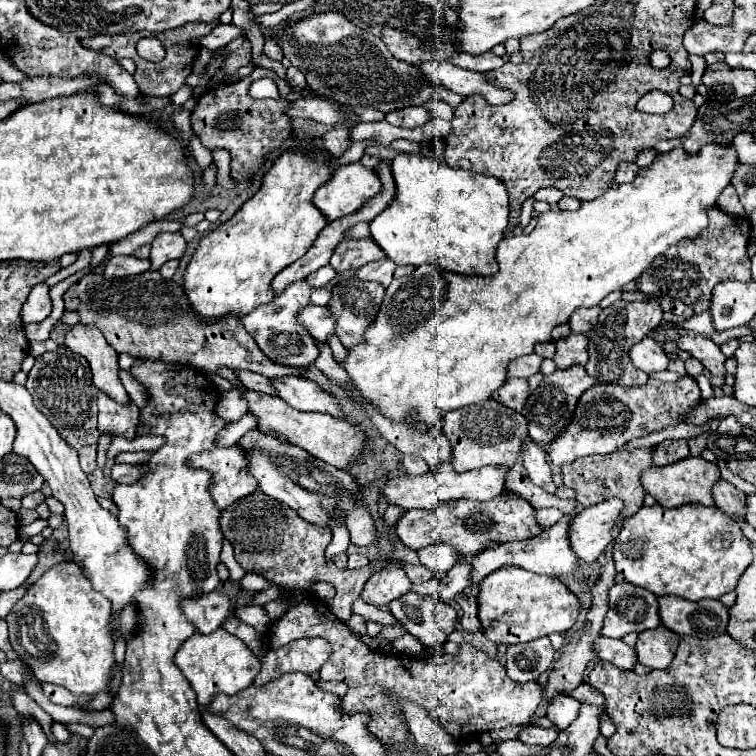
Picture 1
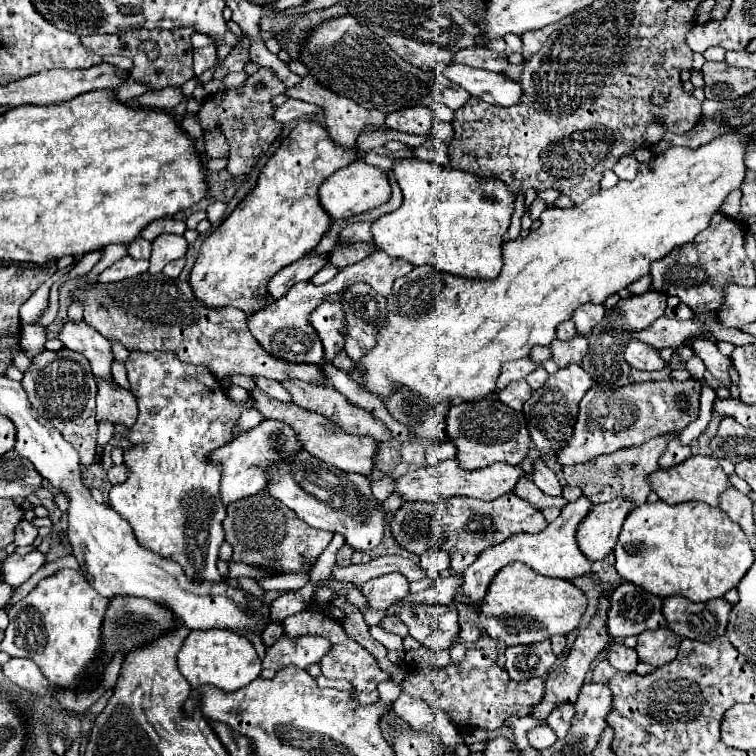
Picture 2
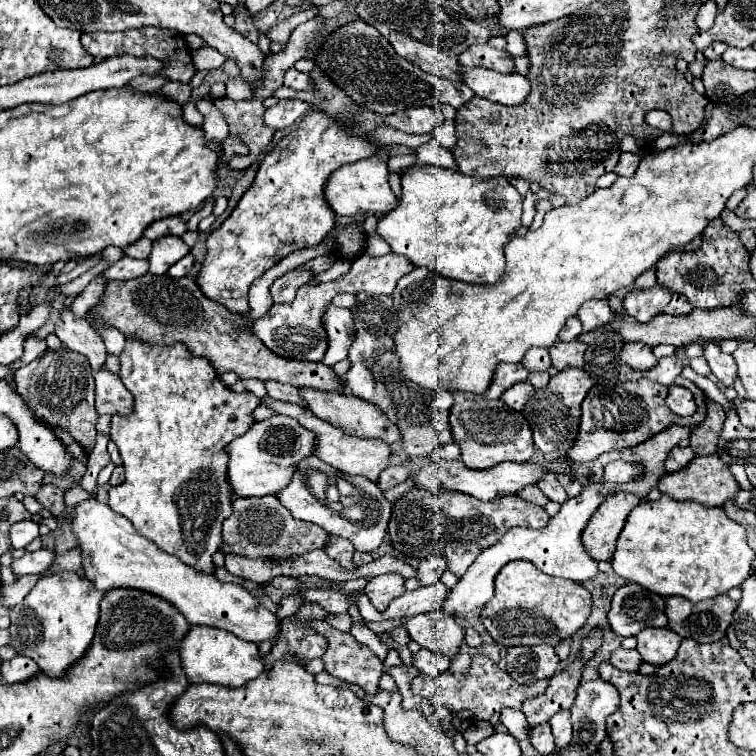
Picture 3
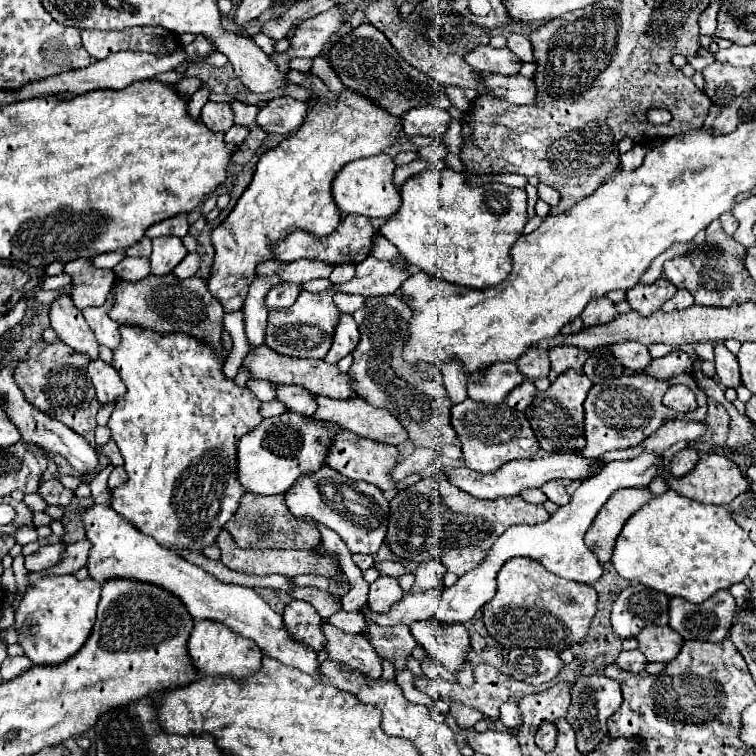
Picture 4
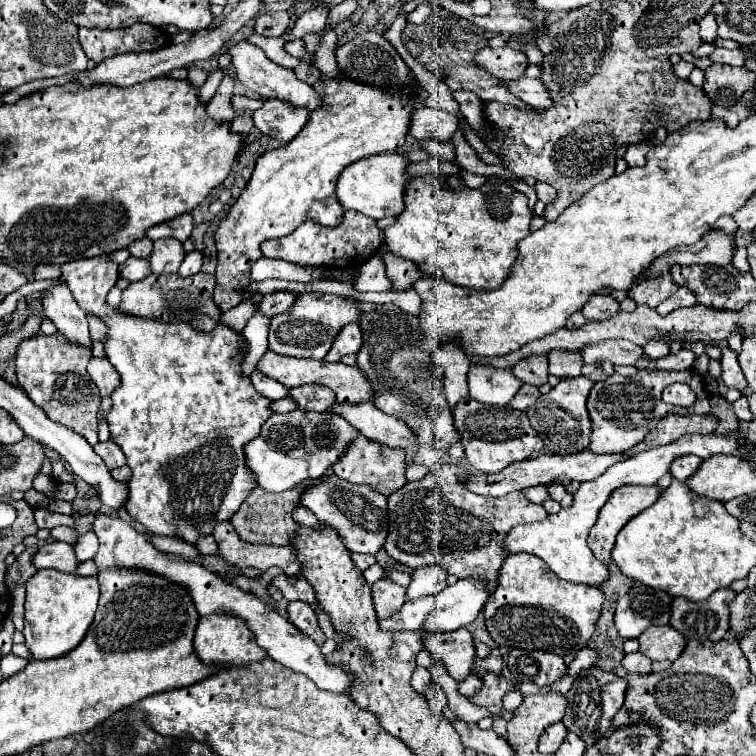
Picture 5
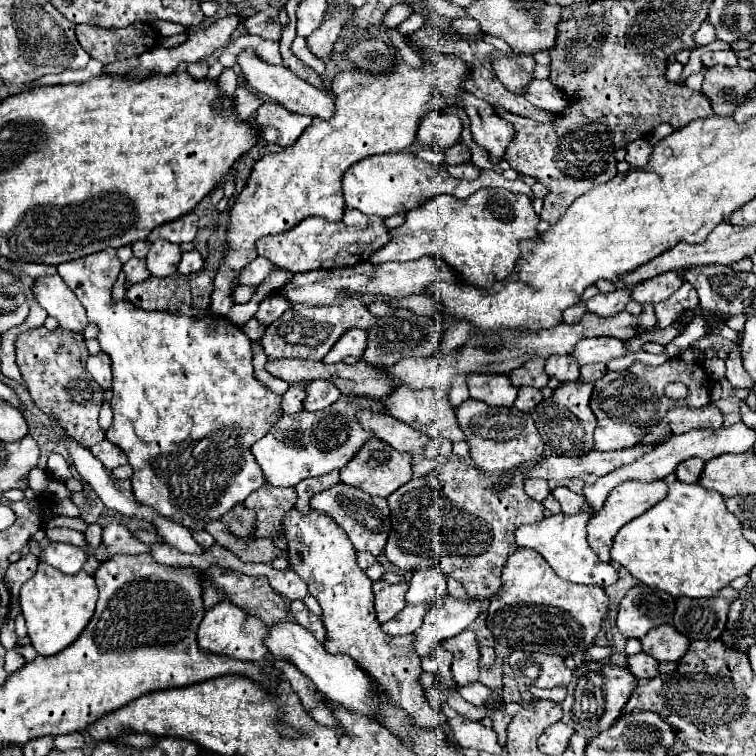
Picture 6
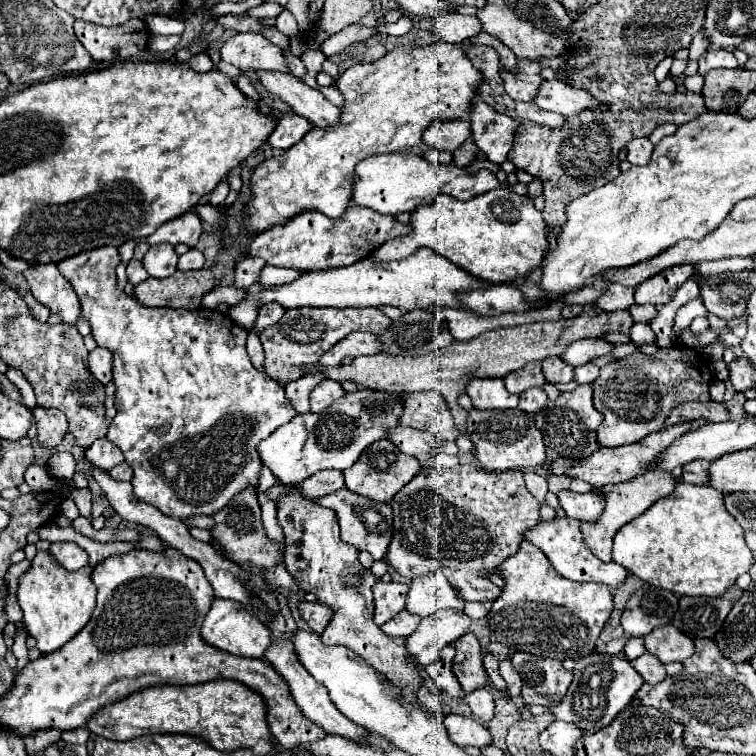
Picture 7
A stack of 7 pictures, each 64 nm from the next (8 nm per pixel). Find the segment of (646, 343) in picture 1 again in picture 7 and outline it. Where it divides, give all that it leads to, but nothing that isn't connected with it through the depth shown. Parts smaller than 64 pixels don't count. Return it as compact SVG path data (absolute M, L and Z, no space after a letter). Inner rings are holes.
M584 338L568 344L566 352L560 358L570 366L584 366L594 358L610 354L612 354L612 344L606 342L604 338Z

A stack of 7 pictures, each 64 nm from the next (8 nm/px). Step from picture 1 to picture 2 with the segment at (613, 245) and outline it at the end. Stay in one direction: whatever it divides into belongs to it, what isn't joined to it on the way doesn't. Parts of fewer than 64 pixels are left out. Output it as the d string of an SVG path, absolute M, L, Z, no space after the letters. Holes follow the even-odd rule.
M736 132L736 134L724 134L720 138L714 138L712 142L700 146L698 150L690 150L690 148L682 148L682 146L672 146L666 152L656 154L648 164L640 164L638 176L632 182L620 180L614 188L602 190L600 194L590 196L586 202L582 202L582 204L578 204L574 208L546 208L540 214L540 222L542 224L540 224L538 230L532 230L528 236L520 236L516 240L508 240L508 242L502 244L504 266L502 266L502 272L500 272L500 276L496 280L468 280L468 278L460 278L460 276L452 276L452 274L440 272L440 270L436 270L436 268L432 268L428 264L414 268L408 276L402 276L400 280L394 282L392 292L386 298L386 310L388 312L386 312L386 320L384 320L384 324L382 324L378 336L376 336L376 346L372 350L368 350L368 354L364 354L360 358L360 362L356 364L364 372L364 376L362 376L364 378L364 388L370 390L372 394L382 396L382 398L384 396L392 396L394 392L398 392L402 388L408 388L410 392L414 392L420 398L424 398L424 402L428 406L436 406L440 402L448 402L450 406L454 406L456 404L454 400L476 402L476 400L488 398L496 390L496 380L500 376L500 368L502 368L504 362L528 356L530 350L532 350L532 346L536 346L536 344L548 346L556 338L556 326L560 322L570 320L572 312L580 304L586 304L586 302L590 302L590 304L602 304L610 294L626 288L628 284L632 284L638 278L642 278L644 274L648 274L650 262L660 260L662 256L666 256L676 246L692 242L698 232L702 232L702 230L708 228L708 222L710 222L712 214L720 210L720 204L724 202L724 198L728 196L728 192L734 190L734 188L740 188L740 184L744 180L744 172L746 172L746 166L744 166L744 154L746 154L744 140L746 138Z

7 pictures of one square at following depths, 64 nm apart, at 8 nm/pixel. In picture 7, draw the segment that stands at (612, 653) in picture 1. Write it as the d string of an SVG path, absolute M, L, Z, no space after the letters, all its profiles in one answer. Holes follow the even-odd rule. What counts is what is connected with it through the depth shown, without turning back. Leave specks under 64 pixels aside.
M642 654L638 658L634 658L632 662L632 668L636 668L636 672L648 682L648 684L658 684L660 680L666 678L666 672L664 672L664 664L660 660L656 660L656 656L652 654Z

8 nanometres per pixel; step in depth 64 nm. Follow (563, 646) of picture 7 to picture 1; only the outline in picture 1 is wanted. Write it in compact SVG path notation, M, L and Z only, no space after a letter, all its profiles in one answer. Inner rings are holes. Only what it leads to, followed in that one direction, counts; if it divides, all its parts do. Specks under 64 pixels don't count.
M500 568L484 578L484 584L478 588L478 620L482 626L482 632L488 640L496 644L520 644L528 640L536 640L542 636L548 636L552 632L566 632L574 626L580 612L578 598L558 580L552 576L540 576L534 572L528 572L524 568Z

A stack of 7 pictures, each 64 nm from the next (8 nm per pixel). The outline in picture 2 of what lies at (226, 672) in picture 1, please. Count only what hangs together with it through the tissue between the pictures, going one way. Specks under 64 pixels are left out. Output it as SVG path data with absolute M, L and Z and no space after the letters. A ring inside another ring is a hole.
M192 630L178 652L178 668L194 690L214 686L224 692L236 692L260 676L262 664L250 640L230 630Z

